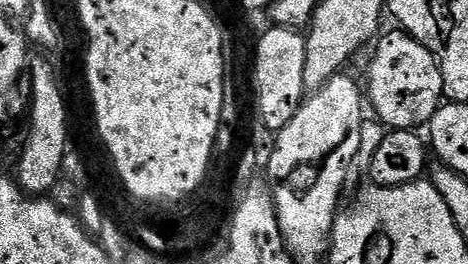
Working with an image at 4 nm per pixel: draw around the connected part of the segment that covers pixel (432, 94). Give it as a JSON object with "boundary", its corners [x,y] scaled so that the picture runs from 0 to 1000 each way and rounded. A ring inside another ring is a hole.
{"boundary":[[[825,117],[803,155],[806,186],[788,242],[784,379],[786,390],[788,379],[797,390],[797,409],[806,420],[808,447],[825,470],[825,489],[891,492],[897,489],[897,470],[900,481],[915,473],[947,390],[942,254],[927,212],[872,121],[846,117]]]}

